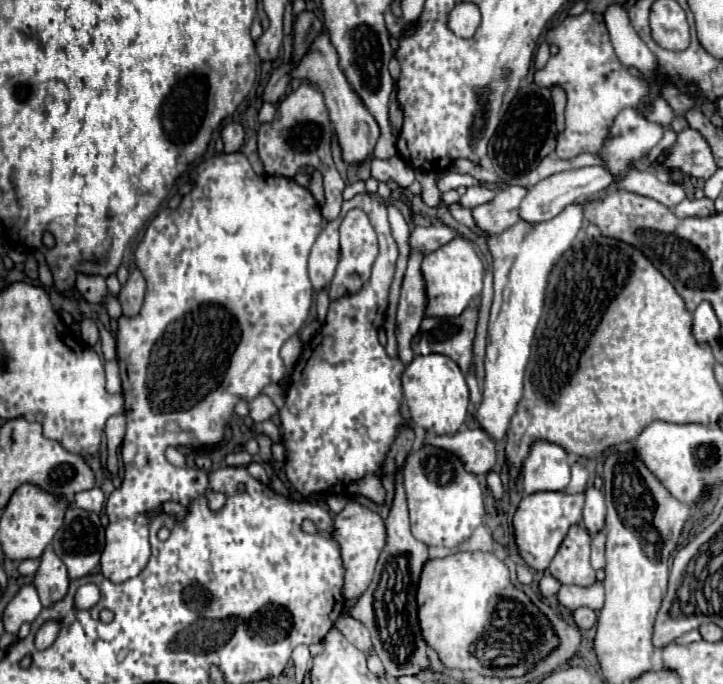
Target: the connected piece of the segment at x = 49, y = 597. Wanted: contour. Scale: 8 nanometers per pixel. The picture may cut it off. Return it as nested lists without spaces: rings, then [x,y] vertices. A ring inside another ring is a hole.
[[[48,548],[40,556],[40,568],[34,576],[34,586],[40,594],[42,606],[52,606],[52,602],[58,602],[68,594],[68,570],[64,562],[54,554],[52,548]]]

